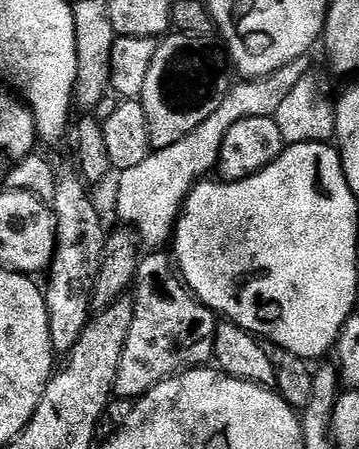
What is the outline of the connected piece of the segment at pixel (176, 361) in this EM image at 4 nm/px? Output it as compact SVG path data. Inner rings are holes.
M166 250L144 254L135 274L133 329L121 353L114 394L121 399L139 400L162 379L182 375L192 367L206 367L215 357L217 316L187 290L177 274L175 260Z

